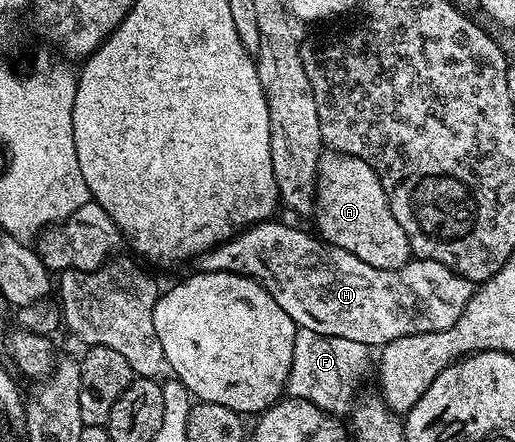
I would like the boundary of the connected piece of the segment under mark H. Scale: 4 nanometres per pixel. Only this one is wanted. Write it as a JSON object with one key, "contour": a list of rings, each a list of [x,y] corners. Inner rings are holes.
{"contour":[[[274,223],[255,224],[223,244],[201,252],[194,257],[193,267],[200,272],[231,272],[248,276],[266,287],[268,294],[276,298],[276,306],[280,306],[280,310],[284,310],[284,314],[288,314],[288,318],[292,318],[299,328],[314,330],[320,335],[348,338],[369,346],[381,346],[410,334],[448,330],[458,321],[476,290],[471,281],[457,276],[451,268],[440,262],[414,258],[403,268],[380,270],[376,266],[368,266],[368,262],[360,262],[360,258],[356,258],[356,254],[348,254],[348,250],[327,244],[317,235],[309,236],[298,228]]]}

